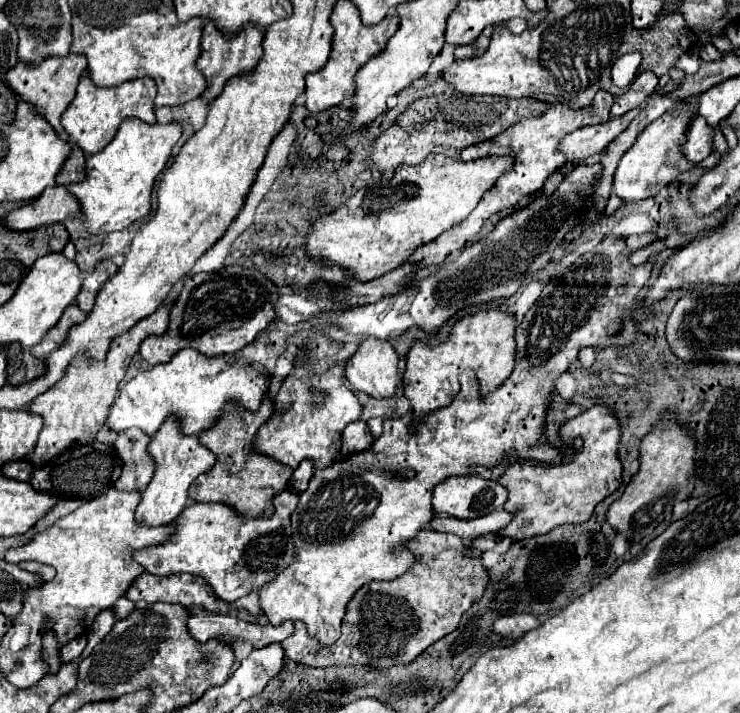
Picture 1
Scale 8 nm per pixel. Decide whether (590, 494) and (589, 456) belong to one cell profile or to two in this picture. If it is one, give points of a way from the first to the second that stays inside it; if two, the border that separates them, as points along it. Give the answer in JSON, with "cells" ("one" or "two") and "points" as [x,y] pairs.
{"cells":"one","points":[[590,474]]}

